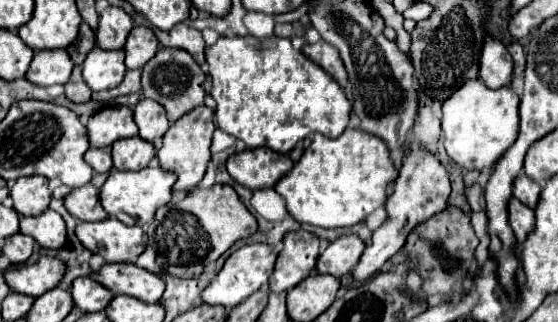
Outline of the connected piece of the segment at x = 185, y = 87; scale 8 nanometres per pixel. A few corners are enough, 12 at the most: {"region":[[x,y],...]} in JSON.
{"region":[[159,48],[143,96],[169,122],[203,104],[205,74],[185,50]]}

